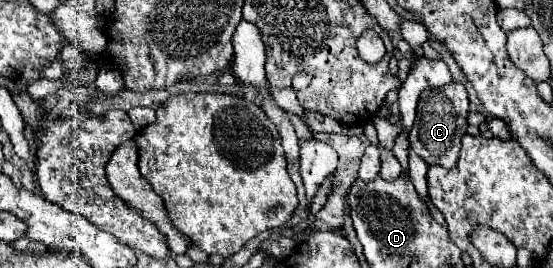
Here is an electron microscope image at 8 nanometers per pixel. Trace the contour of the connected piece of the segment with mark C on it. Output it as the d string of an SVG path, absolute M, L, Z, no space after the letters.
M452 82L446 88L426 90L420 96L416 120L410 130L410 148L428 164L428 166L444 166L454 168L458 162L458 152L462 148L462 136L468 128L468 94L460 82Z

